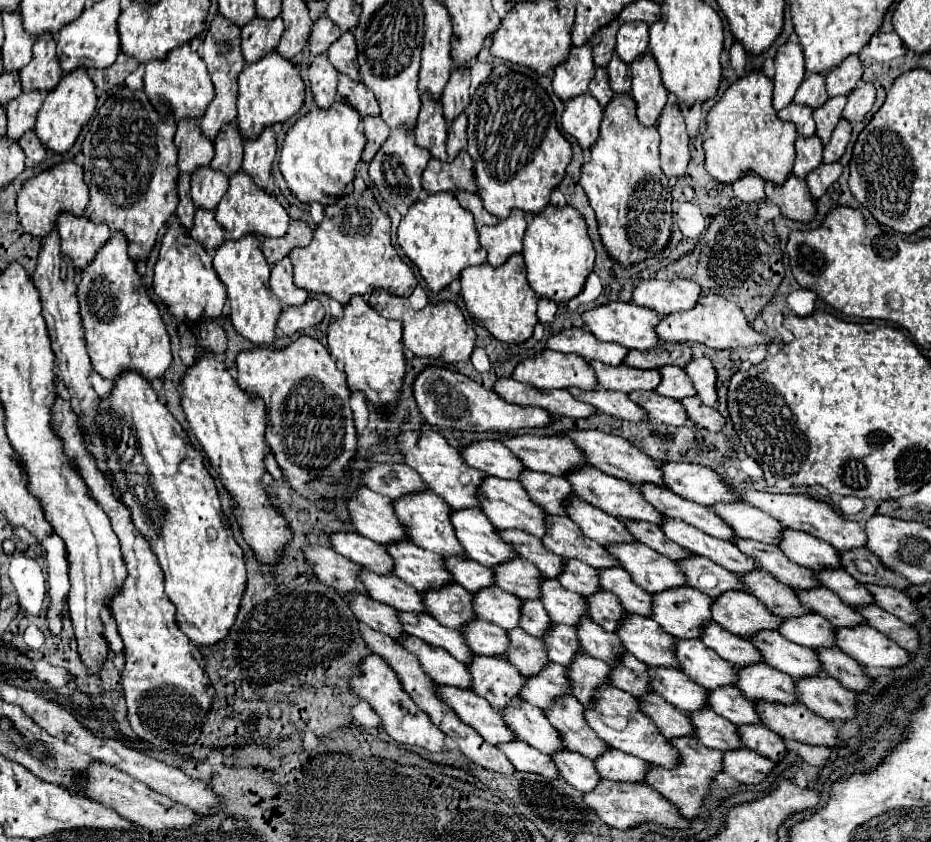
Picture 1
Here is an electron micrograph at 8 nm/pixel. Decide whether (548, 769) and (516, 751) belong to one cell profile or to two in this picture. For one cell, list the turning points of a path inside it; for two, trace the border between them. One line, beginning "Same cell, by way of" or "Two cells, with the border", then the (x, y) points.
Same cell, by way of (536, 767)

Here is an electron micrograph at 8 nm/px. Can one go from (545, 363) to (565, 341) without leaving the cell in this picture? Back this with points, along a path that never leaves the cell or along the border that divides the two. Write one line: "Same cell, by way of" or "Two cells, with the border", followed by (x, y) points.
Two cells, with the border (546, 347), (551, 348), (552, 350), (557, 350), (561, 353), (575, 354), (584, 358), (584, 360), (589, 361)

